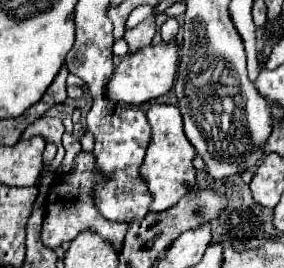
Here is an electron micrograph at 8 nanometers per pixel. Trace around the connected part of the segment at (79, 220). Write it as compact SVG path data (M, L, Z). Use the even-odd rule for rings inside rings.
M81 150L75 156L71 172L61 180L63 190L61 190L59 202L63 202L63 204L47 204L45 206L45 218L43 218L41 236L39 236L39 242L43 246L55 250L63 242L71 242L79 232L93 230L103 240L107 240L117 252L121 252L123 238L125 238L125 232L127 232L129 224L127 222L111 224L111 220L103 220L103 216L99 216L99 212L95 212L95 204L91 204L91 188L95 188L95 176L93 174L95 174L95 156L91 156L91 152Z

